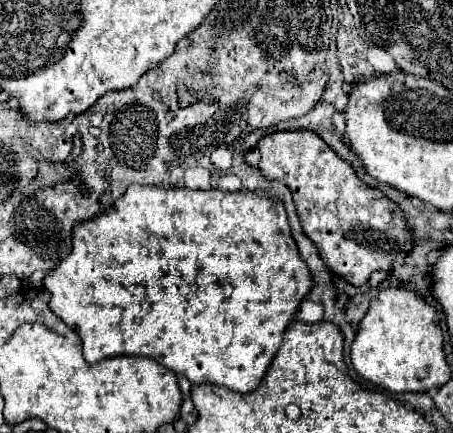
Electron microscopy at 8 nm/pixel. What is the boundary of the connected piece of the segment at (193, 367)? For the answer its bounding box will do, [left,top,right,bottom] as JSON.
[42,186,312,394]

